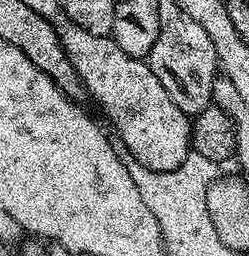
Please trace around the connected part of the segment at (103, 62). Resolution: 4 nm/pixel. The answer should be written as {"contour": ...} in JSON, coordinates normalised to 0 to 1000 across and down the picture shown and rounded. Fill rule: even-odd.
{"contour":[[[269,94],[241,121],[249,172],[269,172],[261,203],[285,203],[277,234],[301,234],[293,266],[321,297],[333,332],[365,328],[353,371],[386,398],[414,391],[394,414],[466,504],[482,559],[526,563],[506,598],[582,652],[606,641],[618,672],[703,664],[719,625],[743,625],[735,578],[767,582],[767,492],[755,449],[679,383],[675,355],[614,289],[602,254],[574,234],[538,230],[502,211],[454,152],[430,172],[434,141],[382,156],[382,133],[349,141],[349,117],[317,125],[317,105]]]}

